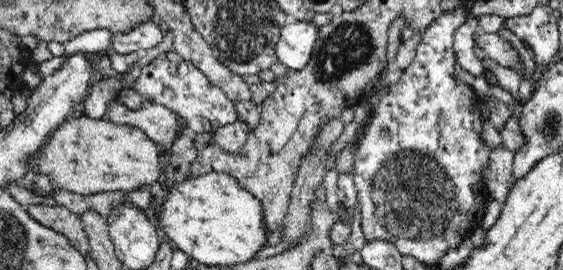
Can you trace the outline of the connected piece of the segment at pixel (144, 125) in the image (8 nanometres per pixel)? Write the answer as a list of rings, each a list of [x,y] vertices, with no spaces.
[[[119,97],[111,101],[104,117],[117,124],[139,128],[157,145],[173,143],[183,133],[183,124],[178,113],[157,102],[143,101],[136,112],[121,103]]]

